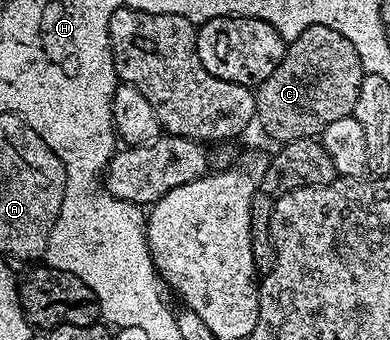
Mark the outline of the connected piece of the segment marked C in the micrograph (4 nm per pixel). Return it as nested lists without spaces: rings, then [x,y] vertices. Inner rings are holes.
[[[316,24],[299,38],[288,41],[283,58],[275,70],[262,84],[256,85],[257,98],[256,123],[261,123],[261,128],[276,142],[288,142],[291,140],[308,140],[320,137],[322,130],[331,126],[331,122],[338,118],[347,118],[353,115],[355,98],[359,98],[359,86],[367,75],[365,67],[361,65],[359,50],[339,30],[331,30],[331,26]]]

